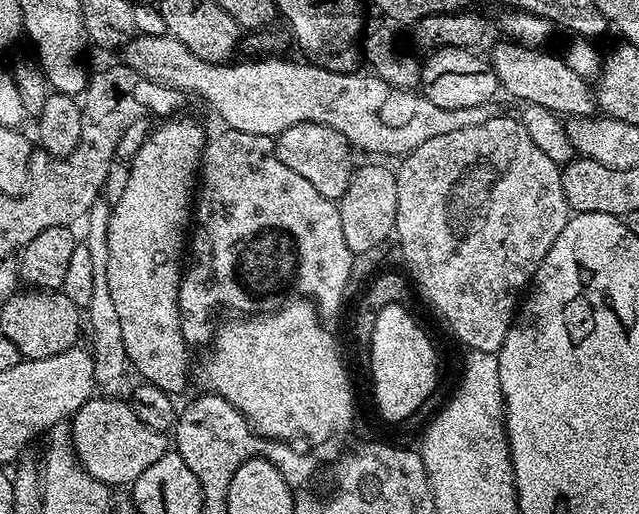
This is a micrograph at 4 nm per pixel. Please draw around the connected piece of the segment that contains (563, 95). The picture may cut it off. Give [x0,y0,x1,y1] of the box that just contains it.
[487,39,595,118]

